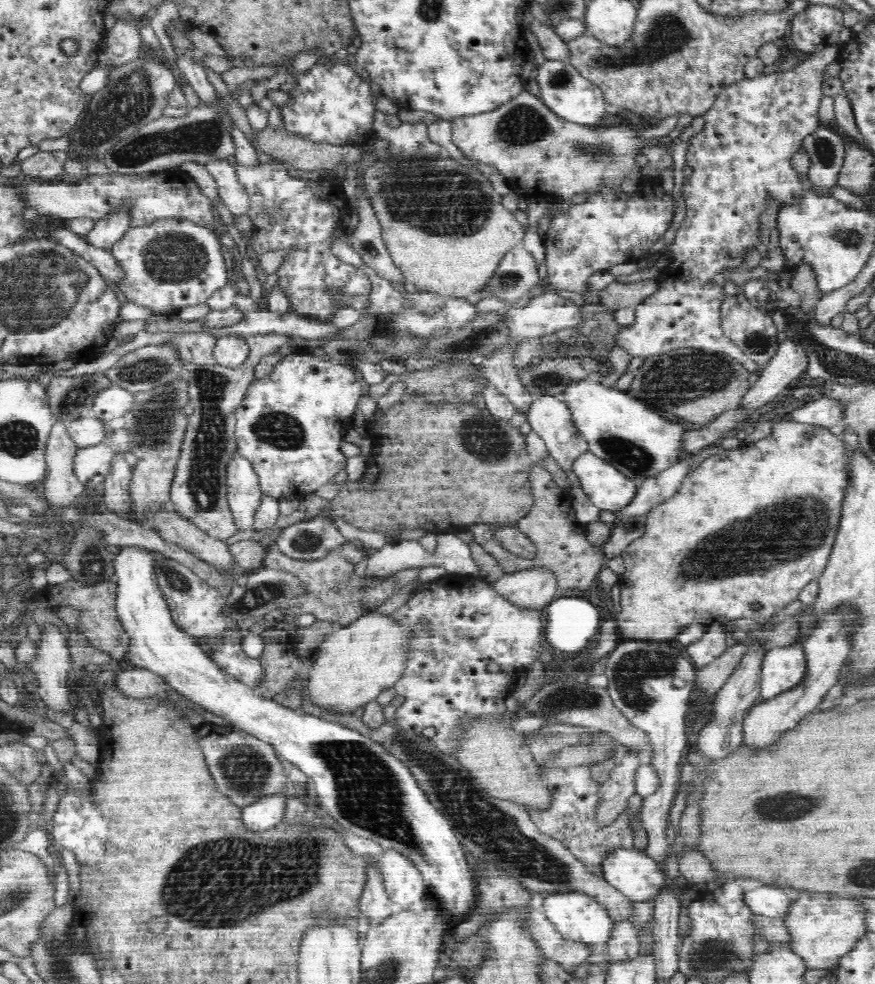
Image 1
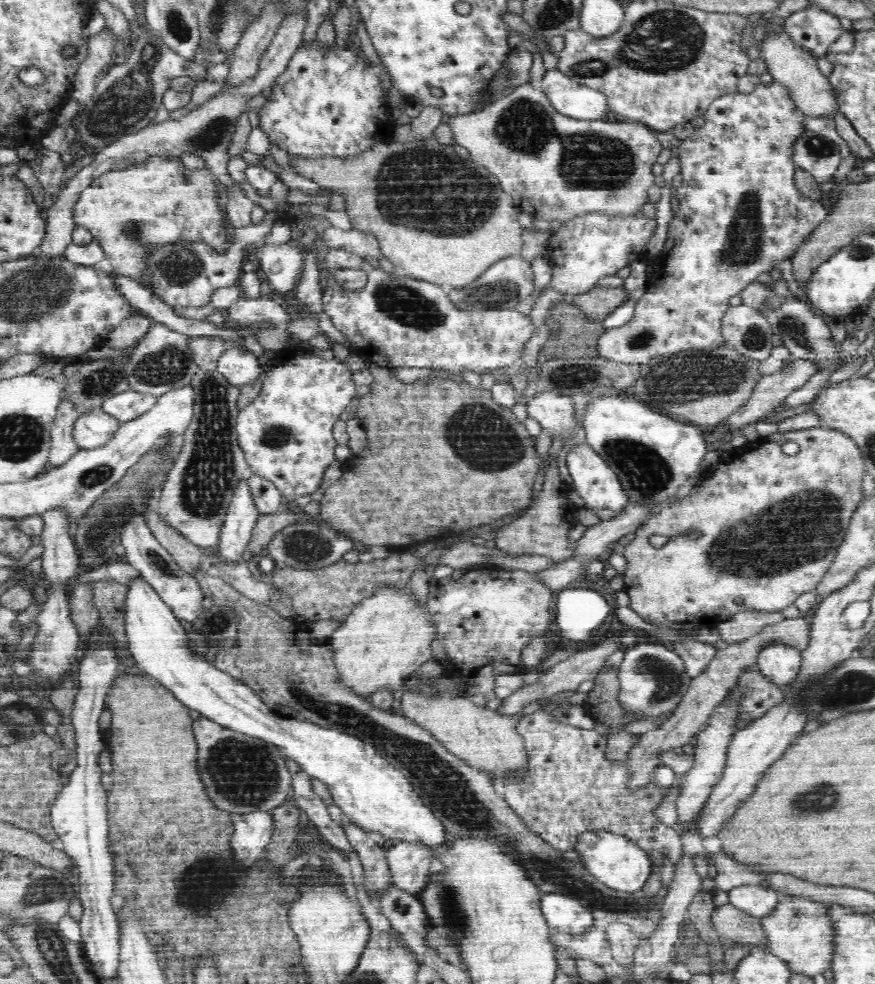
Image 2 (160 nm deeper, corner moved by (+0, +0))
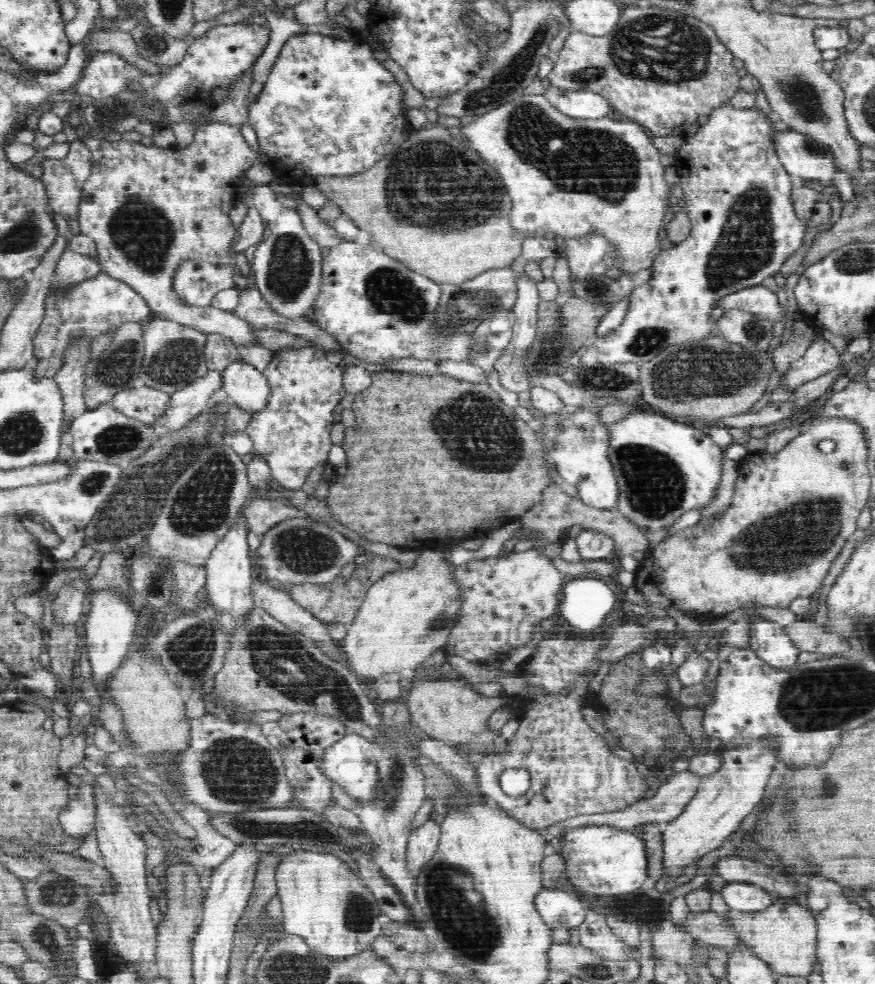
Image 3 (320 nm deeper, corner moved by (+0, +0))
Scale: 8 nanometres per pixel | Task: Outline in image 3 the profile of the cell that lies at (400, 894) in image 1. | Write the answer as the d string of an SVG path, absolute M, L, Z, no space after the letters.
M431 816L426 822L411 830L406 846L406 870L418 876L421 868L434 856L441 837L441 825Z

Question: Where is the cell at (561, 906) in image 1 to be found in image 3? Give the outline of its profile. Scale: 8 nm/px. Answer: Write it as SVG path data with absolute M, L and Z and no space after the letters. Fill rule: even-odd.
M558 888L540 890L535 896L535 907L551 929L579 928L588 914L584 901L576 894ZM560 917L567 918L567 922L560 923Z

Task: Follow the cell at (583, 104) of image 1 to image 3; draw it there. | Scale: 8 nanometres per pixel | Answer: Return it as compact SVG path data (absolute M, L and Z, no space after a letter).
M550 84L543 96L551 106L571 118L598 119L608 117L610 113L607 100L590 90L562 89Z

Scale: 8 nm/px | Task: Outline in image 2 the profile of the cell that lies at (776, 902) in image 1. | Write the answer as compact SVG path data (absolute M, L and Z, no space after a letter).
M764 885L739 886L727 893L732 906L758 918L769 915L781 898L780 894Z

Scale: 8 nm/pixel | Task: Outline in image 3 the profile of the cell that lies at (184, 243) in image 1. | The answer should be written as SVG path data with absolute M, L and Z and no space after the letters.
M184 261L174 272L172 288L178 298L195 308L211 307L218 292L235 287L238 269L232 264L216 265L208 261Z

